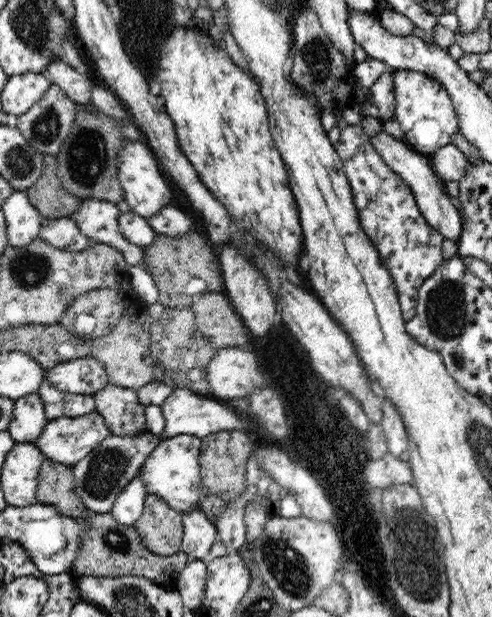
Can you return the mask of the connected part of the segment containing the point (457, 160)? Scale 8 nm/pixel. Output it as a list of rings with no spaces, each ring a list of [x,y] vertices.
[[[448,144],[431,154],[431,166],[438,179],[444,182],[460,182],[467,173],[468,160],[454,144]]]

